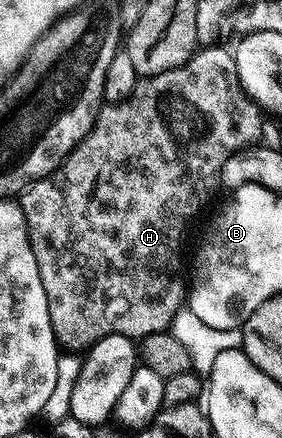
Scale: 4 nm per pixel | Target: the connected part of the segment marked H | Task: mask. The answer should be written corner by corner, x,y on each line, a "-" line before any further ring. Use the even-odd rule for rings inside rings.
198,48
193,57
187,59
187,63
163,71
159,75
140,78
132,95
127,99
102,104
91,131
69,152
65,162
51,175
31,183
21,190
19,204
27,219
31,247
35,251
35,263
39,263
39,275
43,279
43,291
47,291
51,327
57,337
58,346
65,348
66,345
69,348
66,350
81,351
112,333
127,335
134,339
144,339
150,337
152,333
163,333
172,326
178,311
186,304
187,285
183,280
183,273
181,277
181,236
184,235
185,228
194,222
195,218
191,216
191,211
200,214
203,209
202,205
195,205
195,203
199,203
195,199
199,195
193,191
199,191
205,181
213,181
212,179
203,179
203,177
220,174
223,163
227,163
227,159
223,159
221,162
219,159
221,155
230,157
238,153
240,149
248,149
250,145
258,144
262,140
261,116
263,116
263,110
247,95
247,91
239,79
239,71
235,67
232,52
228,48
226,50
217,48
-
191,125
195,125
195,129
199,129
201,133
209,133
209,129
211,129
211,135
205,141
199,141
191,147
191,157
189,157
189,161
185,161
185,171
187,171
185,179
175,179
175,173
169,173
169,171
175,171
173,147
177,147
177,143
191,143

